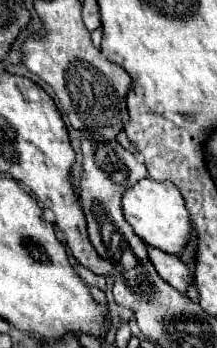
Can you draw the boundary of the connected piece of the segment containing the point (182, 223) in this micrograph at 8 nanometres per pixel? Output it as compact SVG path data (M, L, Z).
M145 177L123 193L123 217L133 231L151 247L177 255L191 235L191 221L185 209L183 195L171 181L155 181Z

